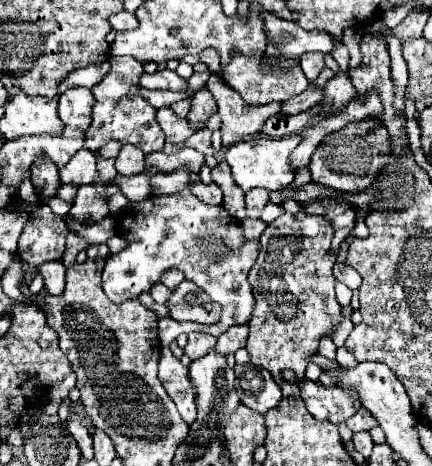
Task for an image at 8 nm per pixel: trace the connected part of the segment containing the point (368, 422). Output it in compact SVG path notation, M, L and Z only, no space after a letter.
M359 407L357 413L345 421L345 425L357 433L357 431L369 431L371 427L377 425L377 421L373 419L373 415L369 415L369 411L365 411L365 407Z

